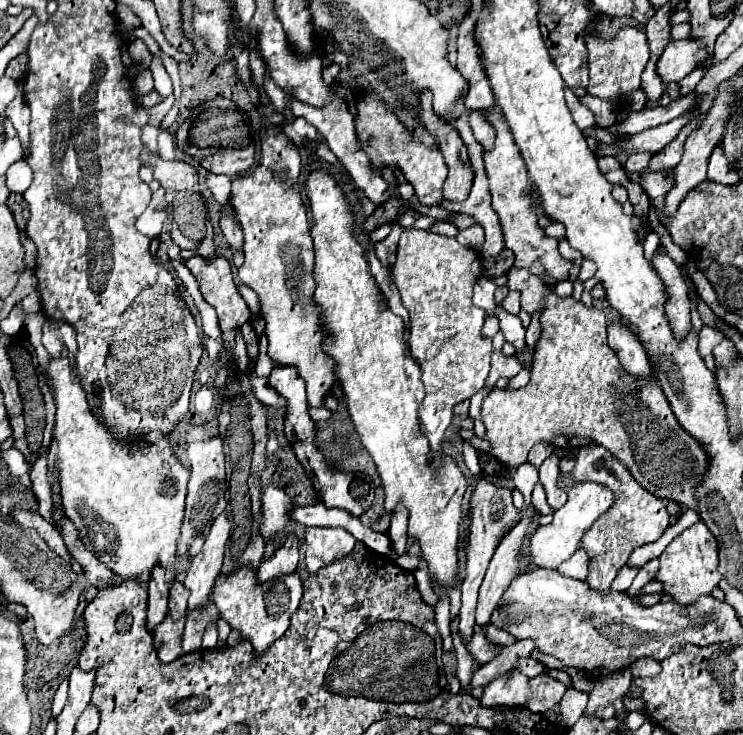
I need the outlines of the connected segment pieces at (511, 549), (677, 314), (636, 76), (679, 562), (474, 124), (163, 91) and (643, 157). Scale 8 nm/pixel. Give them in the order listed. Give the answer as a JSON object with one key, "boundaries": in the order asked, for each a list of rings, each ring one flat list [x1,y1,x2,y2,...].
{"boundaries":[[[530,504,528,508,522,510,522,520,500,540,480,586,476,624,488,624,492,610,500,602,502,594,506,592,514,576,520,572,518,566,520,566,522,542,528,536,528,530,536,518,538,518,538,510]],[[654,254,652,260,654,270,662,278,666,286,666,316,670,322,670,328,678,340,686,338,686,334,692,330,690,326,690,298,686,282,680,274,680,268,672,262,668,254]],[[624,26,612,38,606,38,598,32,586,32,584,44,588,48,588,74,590,82,586,92,608,100,618,112,620,108,628,108,628,96,640,88,640,74,650,58,646,32,638,26]],[[704,522,690,526,668,544,668,548,660,554,660,570,656,580,664,584,664,592,670,594,674,602,684,606,696,602,702,594,710,594,718,586,718,542]],[[486,110,470,112,468,114,468,122,470,122,470,128,474,132,474,138,482,144,484,152,492,152,494,150,494,142,496,142,496,128,488,122]],[[154,58,152,64,150,64,150,70,152,70,152,76,154,76,154,84,156,84,156,92,162,96,162,98,168,98,172,94,172,80,162,64,160,58]],[[637,153,628,157,625,164,625,169,628,172,640,172,642,169,647,167,651,155,647,153]]]}

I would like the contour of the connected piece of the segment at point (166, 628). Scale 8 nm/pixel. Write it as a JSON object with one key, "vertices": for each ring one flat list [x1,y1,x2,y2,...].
{"vertices":[[170,616,154,630,154,638,158,638,158,658,162,662,172,662,182,656,182,636,184,636,184,620,174,622]]}

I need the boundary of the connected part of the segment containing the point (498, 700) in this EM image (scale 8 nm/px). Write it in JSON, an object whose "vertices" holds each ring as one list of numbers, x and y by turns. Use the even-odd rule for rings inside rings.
{"vertices":[[512,668,504,676,486,684,482,706,522,706,528,696,528,678]]}

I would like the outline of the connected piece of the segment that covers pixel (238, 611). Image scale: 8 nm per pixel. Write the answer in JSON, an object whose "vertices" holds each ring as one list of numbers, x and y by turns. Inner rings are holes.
{"vertices":[[240,570,230,576,218,576,212,588,212,602,218,606,220,616,230,624,230,628,238,630,242,640,248,640,252,644,254,656,262,656,278,638,284,636,286,628,290,626,290,616,302,598,302,580,298,574,288,574,276,578,270,584,264,582,262,586,256,586,254,574,256,572,252,570]]}

